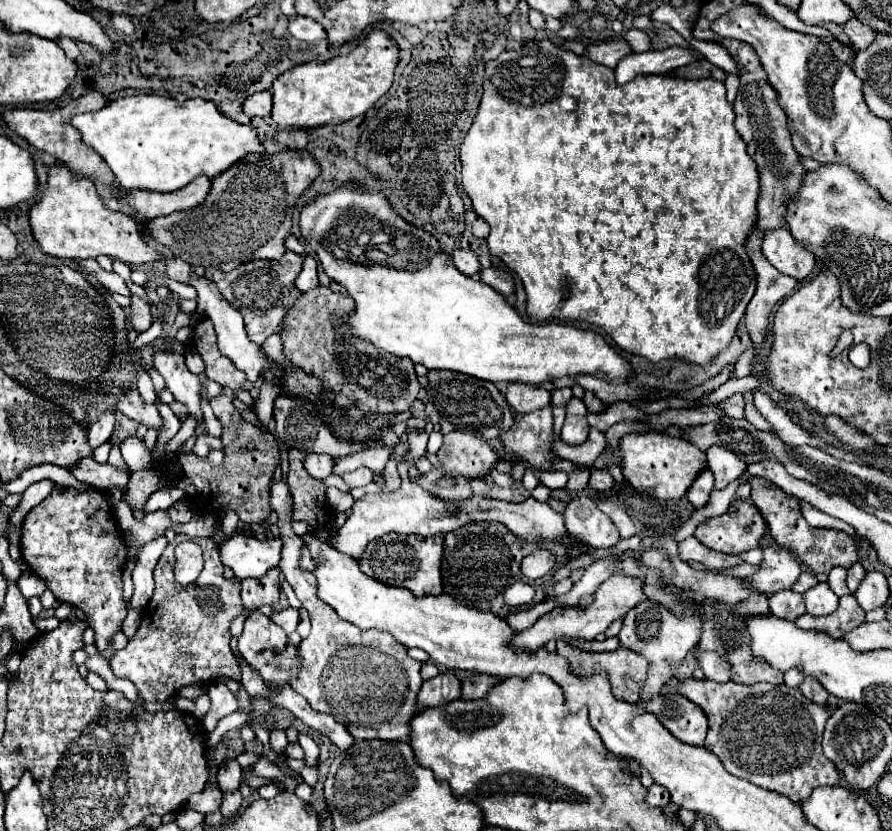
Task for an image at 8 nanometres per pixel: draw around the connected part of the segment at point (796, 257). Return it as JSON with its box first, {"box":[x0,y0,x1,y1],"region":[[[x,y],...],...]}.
{"box":[761,227,815,281],"region":[[[785,227],[767,233],[763,237],[761,251],[775,269],[797,281],[809,277],[815,267],[815,255],[809,249],[801,247],[801,243],[797,243]]]}

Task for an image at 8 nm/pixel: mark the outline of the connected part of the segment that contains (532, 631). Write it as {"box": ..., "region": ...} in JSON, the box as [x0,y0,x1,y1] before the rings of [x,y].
{"box":[511,575,643,651],"region":[[[615,575],[609,577],[605,583],[599,585],[595,593],[595,603],[591,607],[563,607],[563,609],[553,609],[551,613],[539,617],[535,625],[529,629],[523,629],[513,635],[511,647],[515,651],[537,651],[547,641],[551,639],[583,639],[583,641],[593,641],[599,633],[605,633],[605,629],[615,621],[617,617],[623,617],[629,609],[633,609],[637,603],[643,601],[643,581],[637,581],[633,577],[625,575]]]}

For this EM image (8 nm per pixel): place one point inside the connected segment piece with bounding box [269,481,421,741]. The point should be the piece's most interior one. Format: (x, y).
(365, 679)

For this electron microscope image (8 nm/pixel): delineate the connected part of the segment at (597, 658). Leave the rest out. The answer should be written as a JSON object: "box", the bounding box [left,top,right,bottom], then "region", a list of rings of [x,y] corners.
{"box":[557,641,647,703],"region":[[[557,641],[557,653],[569,661],[569,669],[573,675],[595,677],[599,673],[605,673],[611,681],[611,689],[613,689],[613,695],[617,699],[627,701],[627,703],[639,701],[639,691],[643,687],[643,679],[645,679],[645,671],[647,671],[647,659],[645,657],[641,657],[641,655],[637,655],[625,647],[619,647],[611,653],[593,653],[593,651],[583,651],[579,647],[573,647],[565,641]]]}

